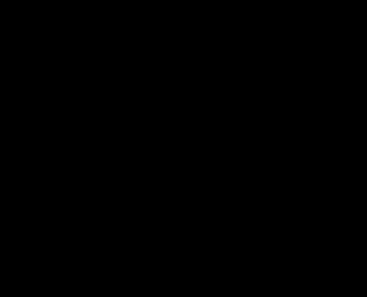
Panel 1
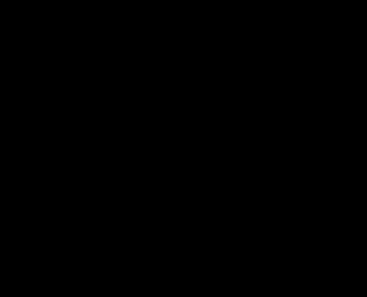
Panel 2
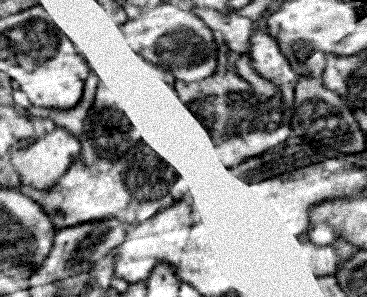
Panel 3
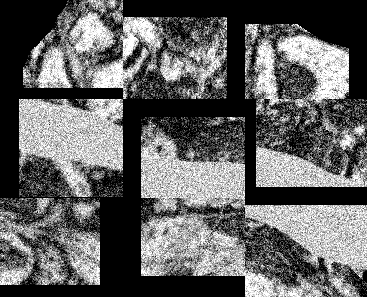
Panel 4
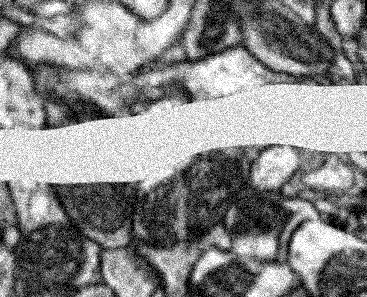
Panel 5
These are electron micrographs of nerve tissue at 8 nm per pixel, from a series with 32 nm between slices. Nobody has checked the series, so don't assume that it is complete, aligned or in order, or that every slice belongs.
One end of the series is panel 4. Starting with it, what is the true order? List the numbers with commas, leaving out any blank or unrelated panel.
4, 3, 5

